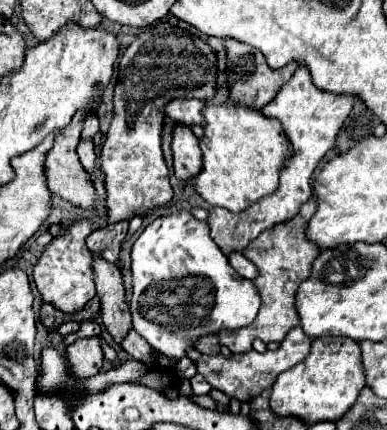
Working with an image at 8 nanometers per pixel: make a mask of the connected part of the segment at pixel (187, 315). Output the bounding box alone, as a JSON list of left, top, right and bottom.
[130,210,260,362]

